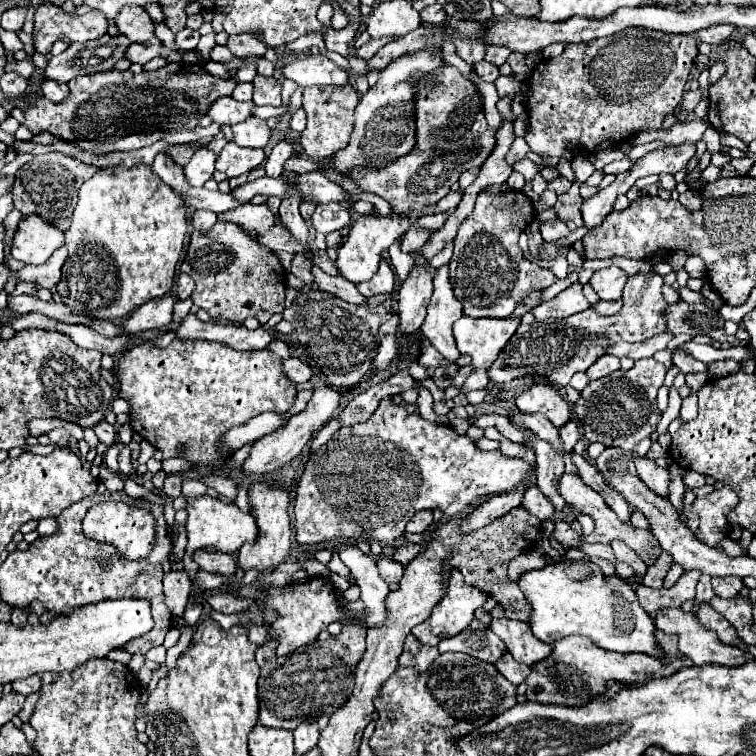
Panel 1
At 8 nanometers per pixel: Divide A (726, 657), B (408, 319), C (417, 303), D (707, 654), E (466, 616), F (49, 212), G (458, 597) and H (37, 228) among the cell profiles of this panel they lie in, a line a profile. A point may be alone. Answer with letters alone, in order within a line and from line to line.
A D
B C
E G
F
H

